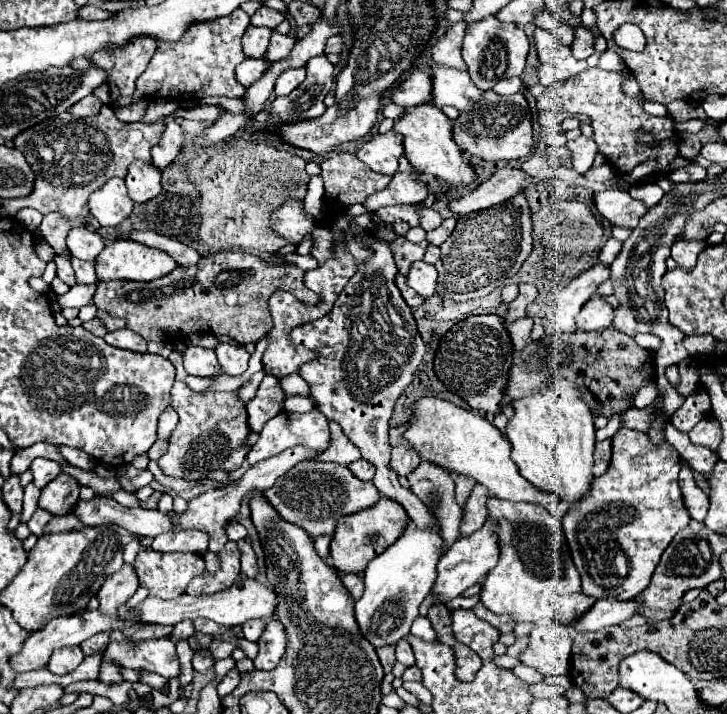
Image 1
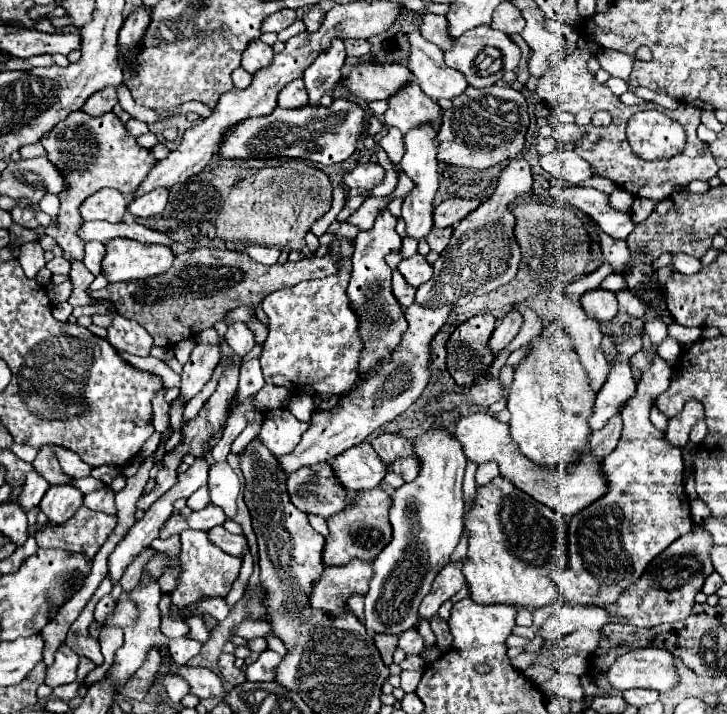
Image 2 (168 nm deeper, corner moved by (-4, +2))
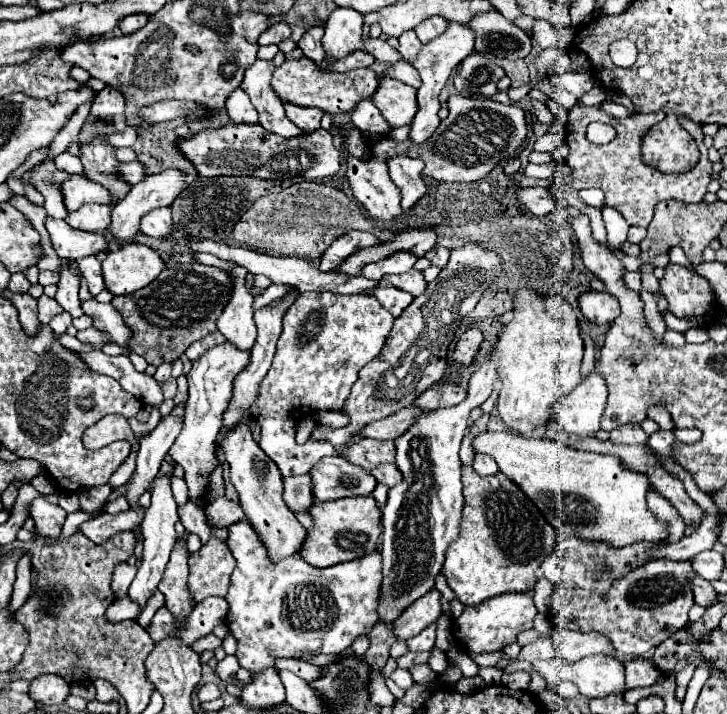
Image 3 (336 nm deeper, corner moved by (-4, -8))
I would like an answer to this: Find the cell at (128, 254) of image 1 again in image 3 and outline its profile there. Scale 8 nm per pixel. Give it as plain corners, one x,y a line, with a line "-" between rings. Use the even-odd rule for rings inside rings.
130,242
120,246
118,250
106,252
102,260
102,276
106,282
106,290
114,296
132,294
158,278
164,270
164,262
156,250

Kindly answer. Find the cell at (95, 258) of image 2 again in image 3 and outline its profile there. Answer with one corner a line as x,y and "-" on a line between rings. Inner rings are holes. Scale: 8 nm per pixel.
86,256
76,260
80,274
88,282
88,290
92,296
98,296
104,290
104,280
102,280
102,270
100,270
100,260
96,256

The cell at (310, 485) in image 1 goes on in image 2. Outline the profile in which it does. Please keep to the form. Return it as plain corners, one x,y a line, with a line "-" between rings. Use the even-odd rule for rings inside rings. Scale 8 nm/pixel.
320,462
314,466
298,468
288,476
288,496
292,504
304,512
304,514
318,514
322,518
334,516
334,512
342,512
350,506
354,506
354,492
348,492
340,480
336,478
332,466
328,462

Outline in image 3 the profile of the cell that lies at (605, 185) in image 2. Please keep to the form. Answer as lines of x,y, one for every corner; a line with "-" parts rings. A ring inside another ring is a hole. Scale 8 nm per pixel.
582,190
580,192
580,198
588,204
588,206
592,206
592,208
602,208
604,206
604,192
602,190

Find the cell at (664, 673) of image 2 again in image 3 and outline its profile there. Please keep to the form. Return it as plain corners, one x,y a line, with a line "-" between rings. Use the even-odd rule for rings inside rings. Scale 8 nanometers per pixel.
604,654
584,656
584,658
576,660
576,662
568,662
562,656
556,656
556,658
548,660
548,662
544,662
544,660
534,662
532,668
546,680
548,688
554,688
562,680
568,680
568,682
576,684
580,694
584,694
588,698
602,698
602,696
606,696
606,694
610,694
614,690
622,690
622,682
624,682
622,662
618,662
614,656
604,656

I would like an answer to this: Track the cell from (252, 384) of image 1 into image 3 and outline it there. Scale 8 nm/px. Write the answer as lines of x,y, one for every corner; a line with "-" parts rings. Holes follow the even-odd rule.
238,522
228,526
228,532
228,550
236,558
236,568
230,576
228,594
224,596
230,606
226,624
238,642
236,658
240,666
246,668
252,676
266,668
274,668
278,658
298,658
302,654
342,654
358,636
368,634
368,630
380,622
378,606
382,588
382,554
378,550
350,562
340,562
328,568
314,568
300,560
300,556
274,562
268,556
268,550
258,532
250,524
-
296,586
300,586
300,594
294,594

